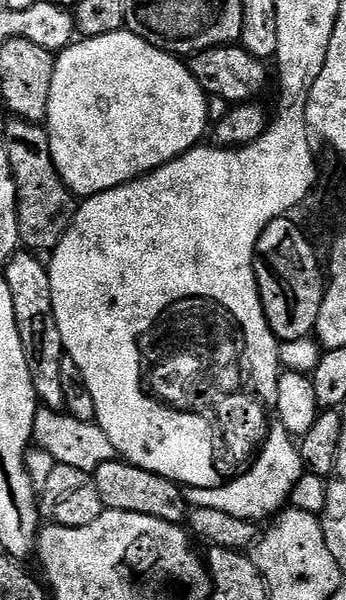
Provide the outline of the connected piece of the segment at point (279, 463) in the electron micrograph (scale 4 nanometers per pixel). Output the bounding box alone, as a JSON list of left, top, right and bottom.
[184,421,305,521]

